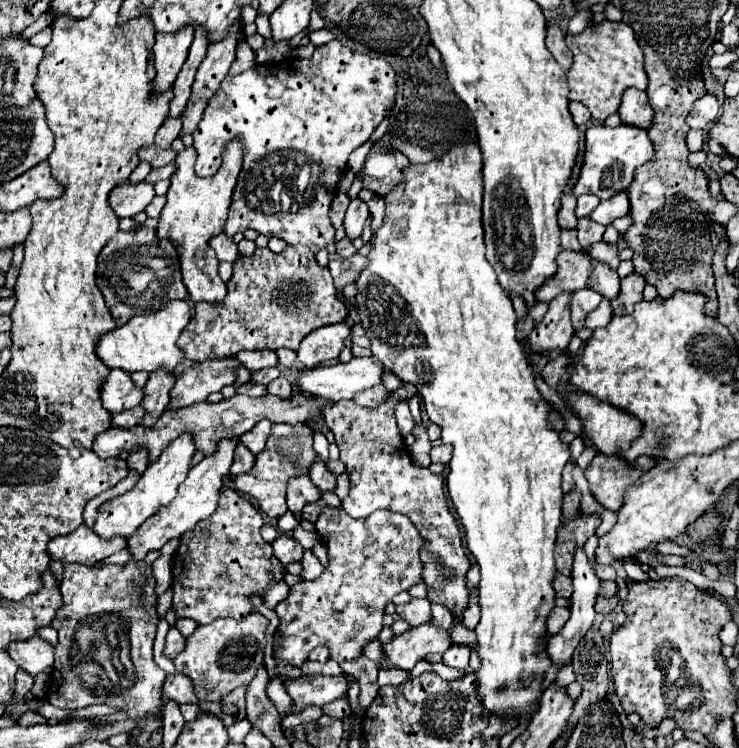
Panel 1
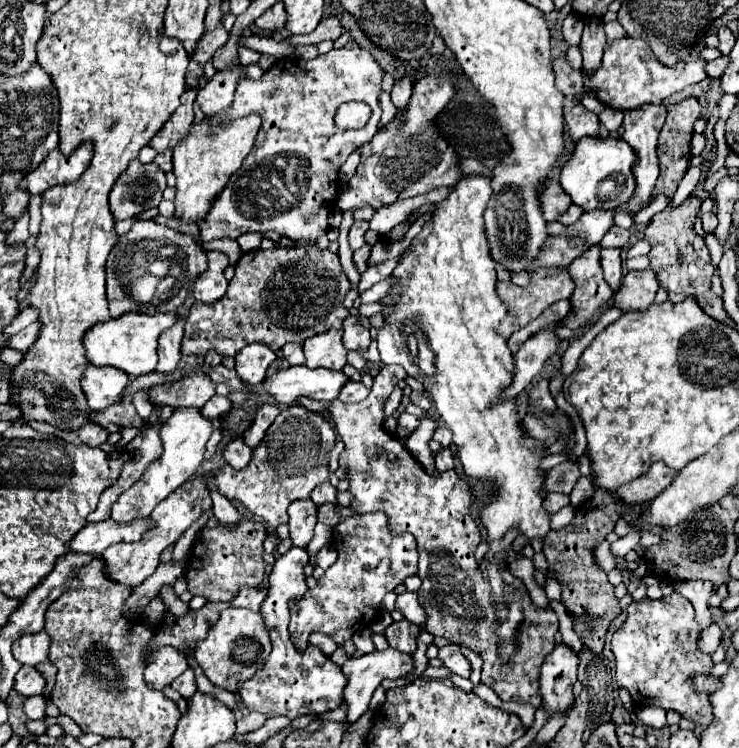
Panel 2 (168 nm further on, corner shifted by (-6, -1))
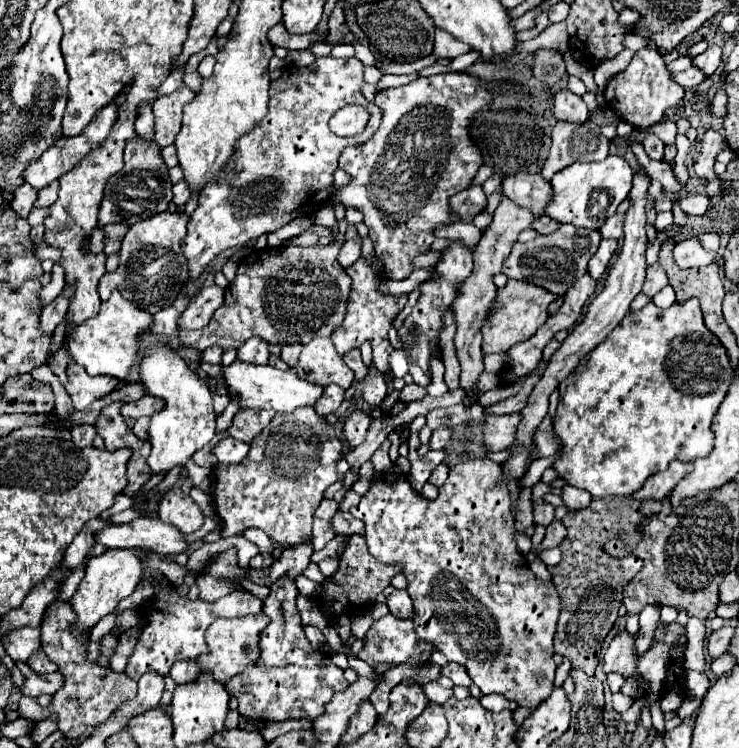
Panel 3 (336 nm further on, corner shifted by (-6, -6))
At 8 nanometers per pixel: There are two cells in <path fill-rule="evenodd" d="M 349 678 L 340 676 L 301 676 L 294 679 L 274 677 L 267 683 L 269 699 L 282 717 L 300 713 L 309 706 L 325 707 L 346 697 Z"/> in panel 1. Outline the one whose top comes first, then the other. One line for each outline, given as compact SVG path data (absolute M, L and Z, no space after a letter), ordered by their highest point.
M301 676L284 679L283 685L292 701L290 715L300 713L309 706L325 707L337 699L346 697L349 678L340 676Z
M280 676L271 678L266 686L269 699L277 707L277 711L279 711L282 717L290 715L292 708L291 698L285 690L285 685L283 685L284 679L284 677Z

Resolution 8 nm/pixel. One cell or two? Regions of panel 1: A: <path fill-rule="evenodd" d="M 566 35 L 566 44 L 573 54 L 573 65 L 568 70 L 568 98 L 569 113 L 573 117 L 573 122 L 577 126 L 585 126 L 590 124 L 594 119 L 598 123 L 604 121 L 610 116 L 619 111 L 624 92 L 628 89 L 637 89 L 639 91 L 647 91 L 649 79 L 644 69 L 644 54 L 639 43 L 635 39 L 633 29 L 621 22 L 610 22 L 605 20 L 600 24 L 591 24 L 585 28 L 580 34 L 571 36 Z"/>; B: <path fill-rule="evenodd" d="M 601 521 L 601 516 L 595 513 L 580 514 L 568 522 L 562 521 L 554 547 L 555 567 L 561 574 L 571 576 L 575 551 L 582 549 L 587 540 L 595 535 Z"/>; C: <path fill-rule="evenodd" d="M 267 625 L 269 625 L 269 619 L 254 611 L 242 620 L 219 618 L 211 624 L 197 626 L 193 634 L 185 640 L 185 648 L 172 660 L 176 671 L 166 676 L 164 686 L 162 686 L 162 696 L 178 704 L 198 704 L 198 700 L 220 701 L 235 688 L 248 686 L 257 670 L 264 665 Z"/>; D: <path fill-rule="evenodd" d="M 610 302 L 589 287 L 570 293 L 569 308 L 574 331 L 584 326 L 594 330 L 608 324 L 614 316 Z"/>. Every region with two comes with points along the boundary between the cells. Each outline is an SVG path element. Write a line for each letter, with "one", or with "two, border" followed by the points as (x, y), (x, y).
A: two, border (570, 101), (579, 101), (588, 110), (592, 118)
B: one
C: two, border (176, 671), (181, 671), (190, 679), (193, 691), (198, 699)
D: two, border (603, 297), (584, 318), (584, 325)

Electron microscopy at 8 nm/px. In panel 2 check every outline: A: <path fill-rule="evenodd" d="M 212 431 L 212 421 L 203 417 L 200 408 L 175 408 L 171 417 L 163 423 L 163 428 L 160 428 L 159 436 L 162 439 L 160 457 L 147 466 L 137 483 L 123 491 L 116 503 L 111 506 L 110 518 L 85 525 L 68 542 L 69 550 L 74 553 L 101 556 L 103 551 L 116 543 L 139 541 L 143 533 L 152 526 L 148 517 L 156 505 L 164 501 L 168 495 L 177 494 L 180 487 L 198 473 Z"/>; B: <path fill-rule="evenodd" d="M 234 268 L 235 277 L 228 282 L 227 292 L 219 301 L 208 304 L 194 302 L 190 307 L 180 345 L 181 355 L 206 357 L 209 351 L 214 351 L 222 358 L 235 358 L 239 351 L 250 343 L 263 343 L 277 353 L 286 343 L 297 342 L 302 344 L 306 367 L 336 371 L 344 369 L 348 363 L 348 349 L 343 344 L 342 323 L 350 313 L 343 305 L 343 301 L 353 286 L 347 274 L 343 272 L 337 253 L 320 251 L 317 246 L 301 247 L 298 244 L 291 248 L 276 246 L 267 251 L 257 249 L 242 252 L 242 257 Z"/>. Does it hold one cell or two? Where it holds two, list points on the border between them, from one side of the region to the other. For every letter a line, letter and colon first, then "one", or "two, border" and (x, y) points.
A: two, border (109, 518), (117, 522), (130, 522), (136, 518), (147, 519)
B: two, border (341, 329), (332, 327), (329, 330), (313, 334), (301, 343)

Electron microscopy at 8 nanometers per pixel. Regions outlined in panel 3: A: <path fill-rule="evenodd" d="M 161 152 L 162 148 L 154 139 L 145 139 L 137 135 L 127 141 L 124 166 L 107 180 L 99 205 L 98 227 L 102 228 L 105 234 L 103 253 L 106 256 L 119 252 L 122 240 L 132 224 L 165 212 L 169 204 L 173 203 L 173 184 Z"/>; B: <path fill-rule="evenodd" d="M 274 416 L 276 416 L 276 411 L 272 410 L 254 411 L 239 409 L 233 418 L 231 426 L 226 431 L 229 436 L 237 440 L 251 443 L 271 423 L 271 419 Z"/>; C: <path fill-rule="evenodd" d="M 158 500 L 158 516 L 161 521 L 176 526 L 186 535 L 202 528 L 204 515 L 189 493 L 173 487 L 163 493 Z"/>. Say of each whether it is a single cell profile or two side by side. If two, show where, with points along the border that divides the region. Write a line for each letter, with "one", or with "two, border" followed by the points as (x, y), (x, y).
A: two, border (129, 226), (121, 221), (119, 223), (108, 223), (102, 228)
B: one
C: one

